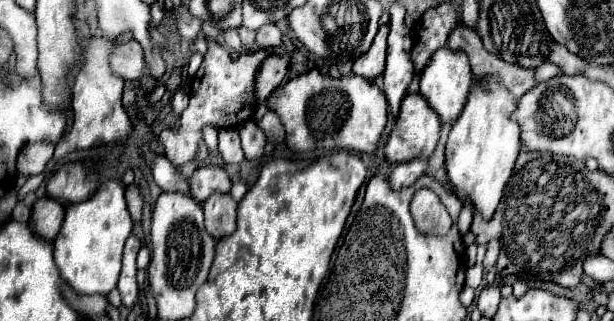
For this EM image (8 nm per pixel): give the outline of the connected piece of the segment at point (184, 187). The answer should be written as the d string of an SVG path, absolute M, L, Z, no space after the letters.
M153 155L153 159L147 159L149 171L153 181L163 189L163 191L189 191L189 183L185 181L183 175L177 175L177 169L169 163L167 157L163 155Z

